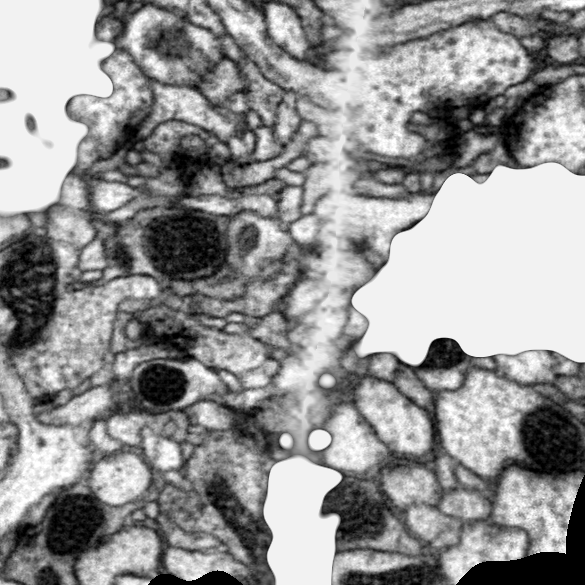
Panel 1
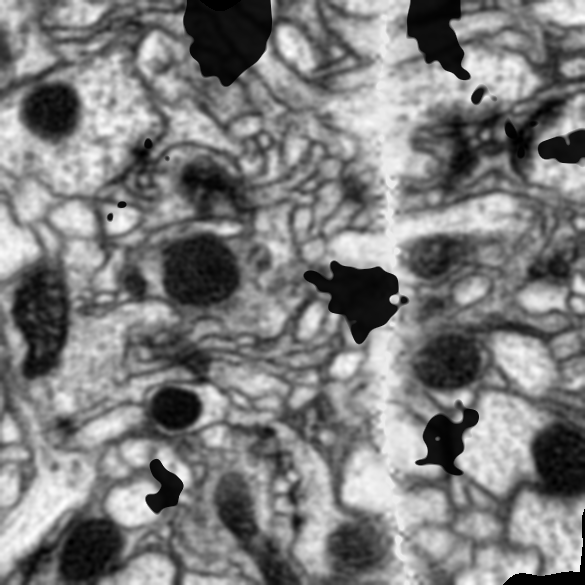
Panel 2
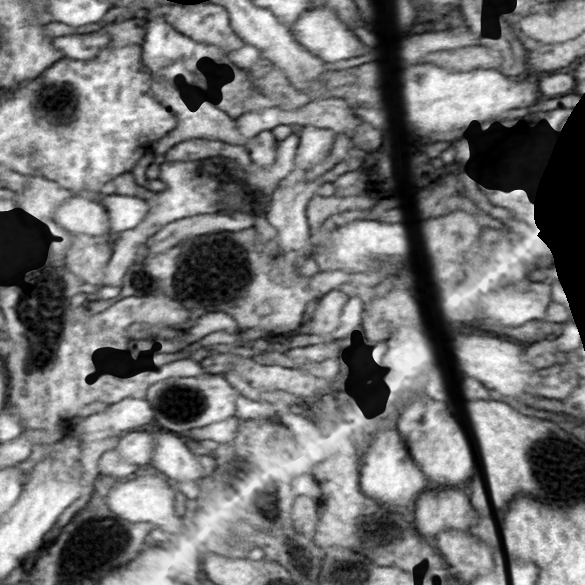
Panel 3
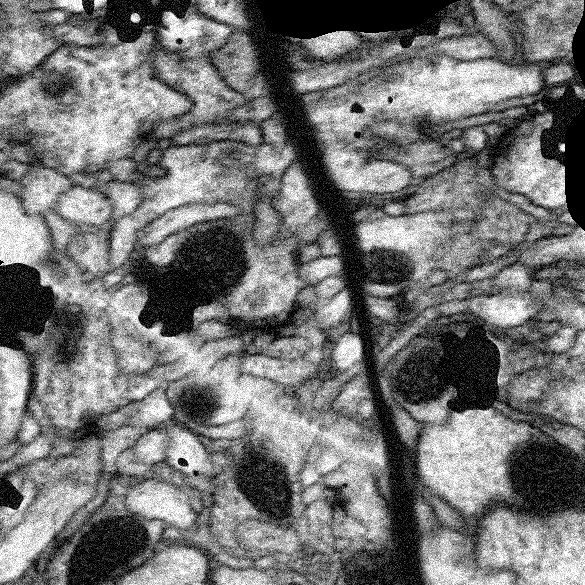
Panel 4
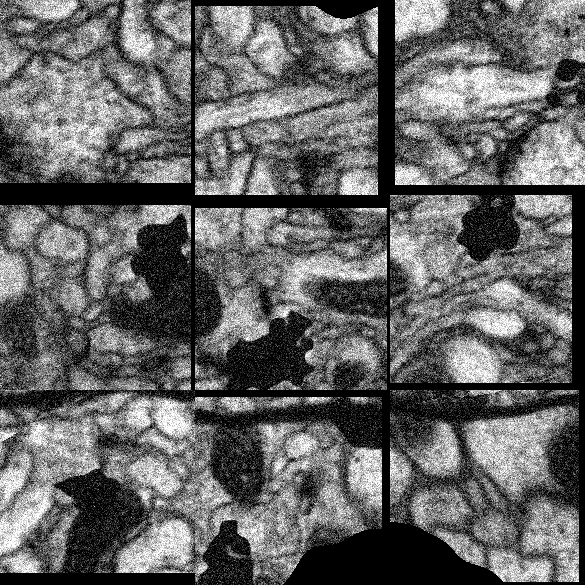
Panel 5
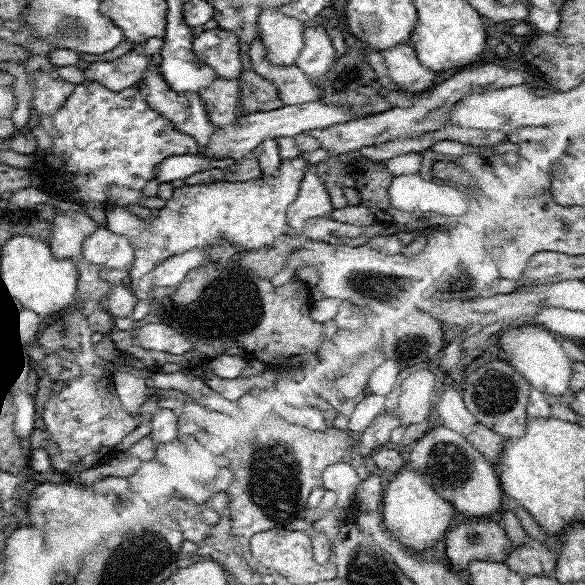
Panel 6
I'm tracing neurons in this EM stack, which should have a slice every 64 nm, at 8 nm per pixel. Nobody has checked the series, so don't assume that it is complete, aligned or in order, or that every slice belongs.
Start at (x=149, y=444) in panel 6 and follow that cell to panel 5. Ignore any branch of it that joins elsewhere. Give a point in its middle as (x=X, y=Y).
(x=115, y=400)

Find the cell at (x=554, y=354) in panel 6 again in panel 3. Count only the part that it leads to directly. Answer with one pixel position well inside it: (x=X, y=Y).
(x=497, y=364)

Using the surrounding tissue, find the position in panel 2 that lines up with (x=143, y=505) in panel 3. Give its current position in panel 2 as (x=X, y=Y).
(x=137, y=511)

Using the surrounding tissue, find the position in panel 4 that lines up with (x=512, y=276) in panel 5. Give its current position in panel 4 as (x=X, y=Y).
(x=520, y=265)

